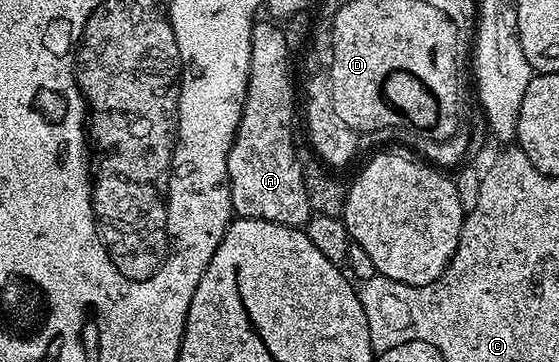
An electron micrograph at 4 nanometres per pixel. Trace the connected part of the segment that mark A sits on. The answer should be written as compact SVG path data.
M258 20L251 31L251 59L249 60L249 82L245 92L243 111L239 119L237 134L227 159L229 172L229 194L233 200L233 212L237 217L263 219L280 225L304 226L311 216L305 174L302 162L297 162L297 149L293 146L293 104L298 104L299 93L293 90L293 59L284 39L280 24L272 20Z

